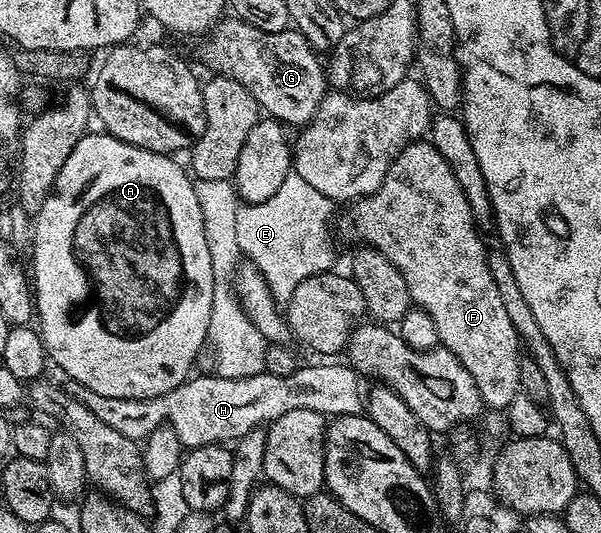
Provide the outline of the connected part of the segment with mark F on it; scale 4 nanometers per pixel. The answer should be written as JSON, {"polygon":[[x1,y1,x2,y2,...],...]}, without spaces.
{"polygon":[[418,140,410,142,390,162,389,171,381,187,375,193,352,203,350,210,353,210,349,214,350,232,361,241,361,244,379,251,383,256,387,256,387,260,391,260,391,264,395,264,395,268,399,268,403,280,407,280,407,292,411,292,413,306,419,310,426,310,431,316,431,320,435,322,435,328,439,330,438,343,444,349,450,350,471,372,471,376,479,388,481,399,484,400,486,407,492,408,494,406,497,412,504,411,505,407,511,404,511,400,515,400,515,396,521,390,522,355,517,354,517,350,519,351,519,339,511,320,507,317,507,311,503,309,503,299,499,297,499,288,495,288,495,280,491,276,487,246,481,243,482,235,479,233,475,223,473,223,471,208,467,204,467,196,463,196,463,188,459,188,459,180,455,180,455,172,451,168,451,164,447,164,447,160,443,160,443,156,433,146,432,141]]}

